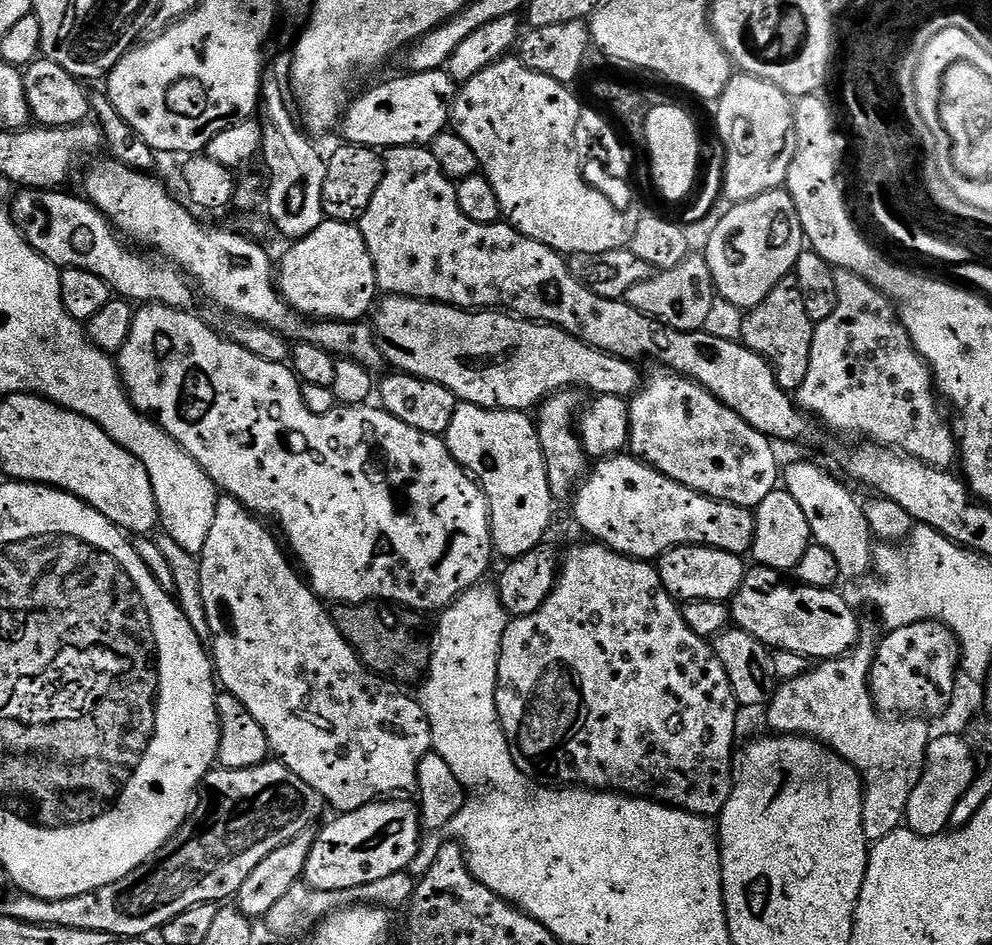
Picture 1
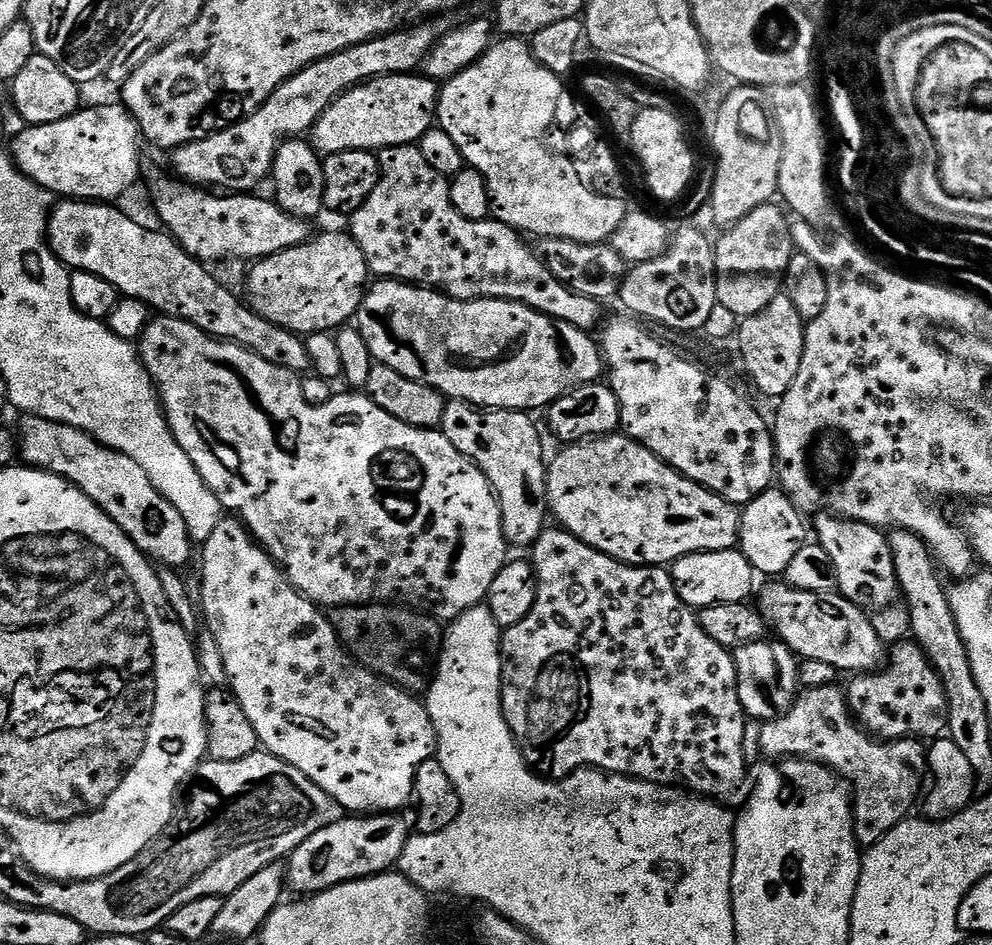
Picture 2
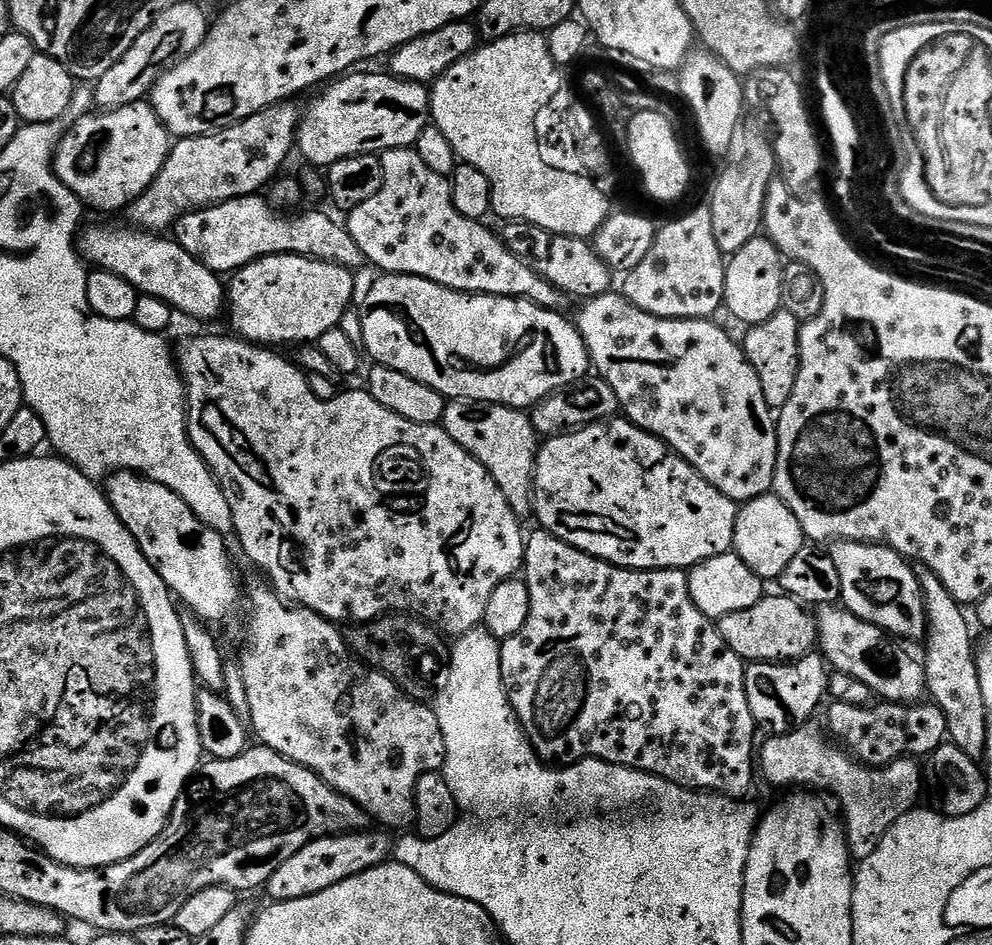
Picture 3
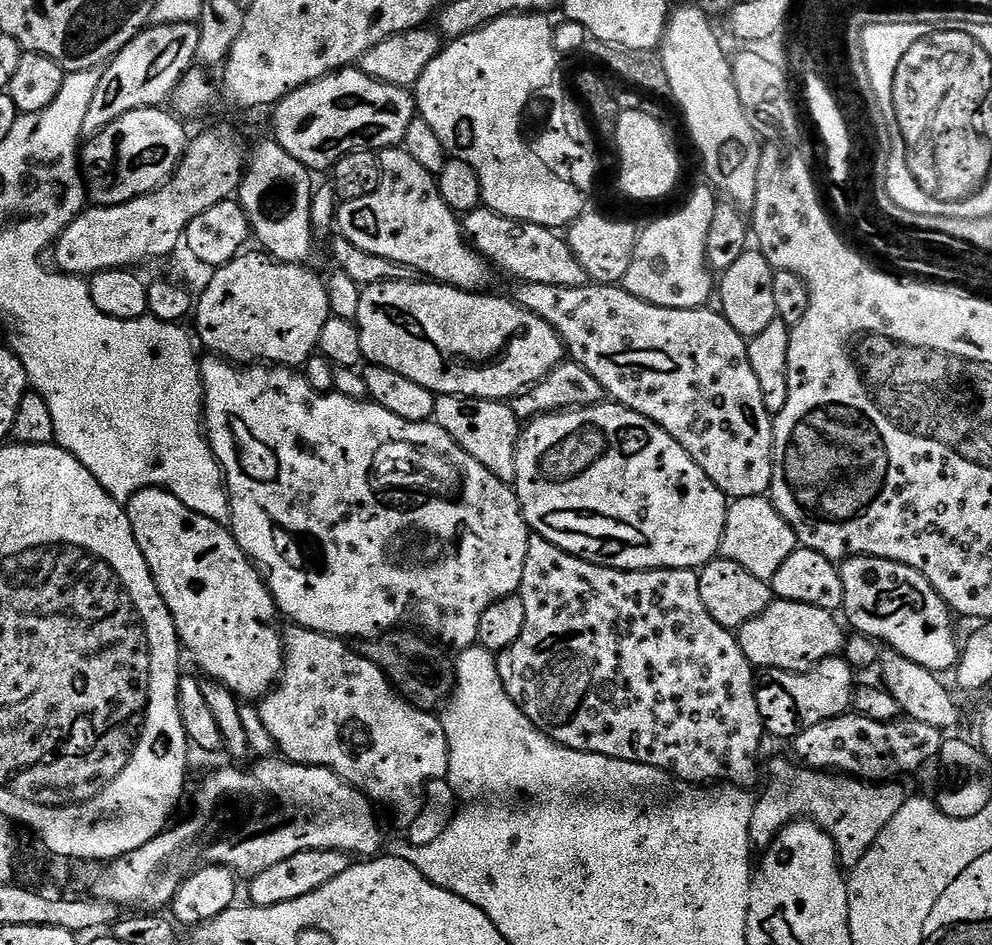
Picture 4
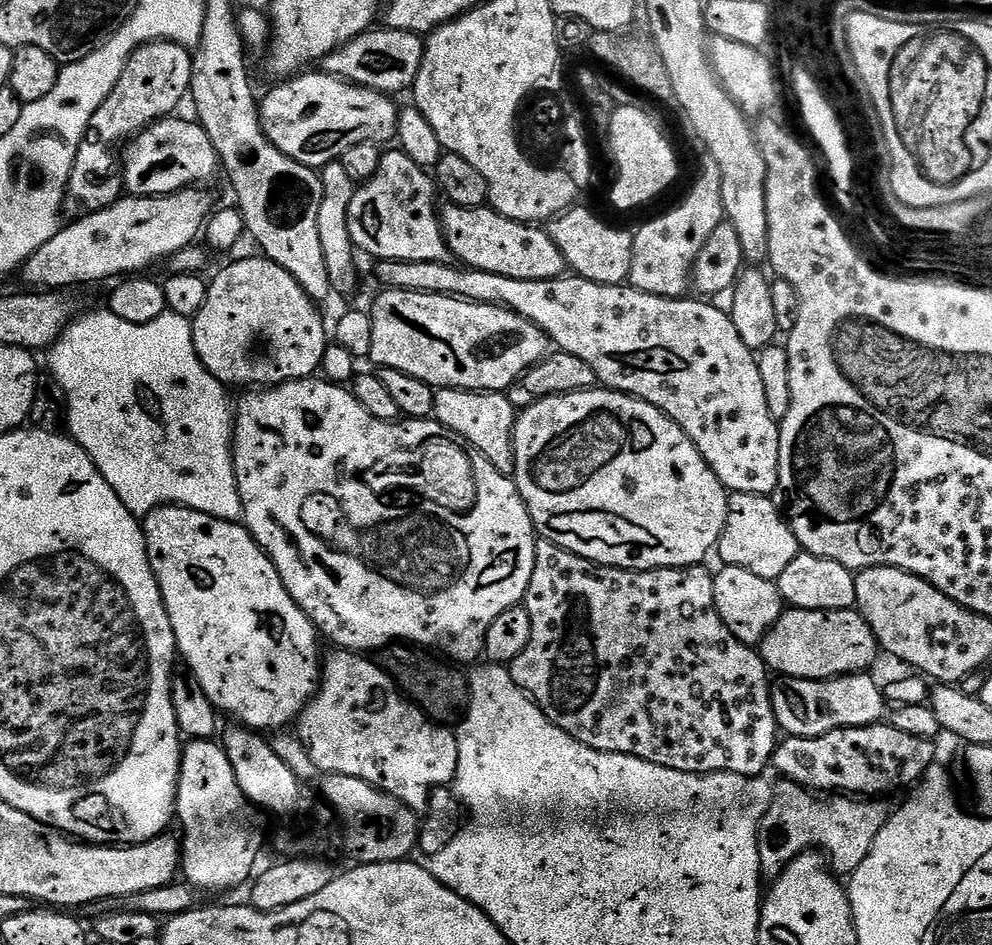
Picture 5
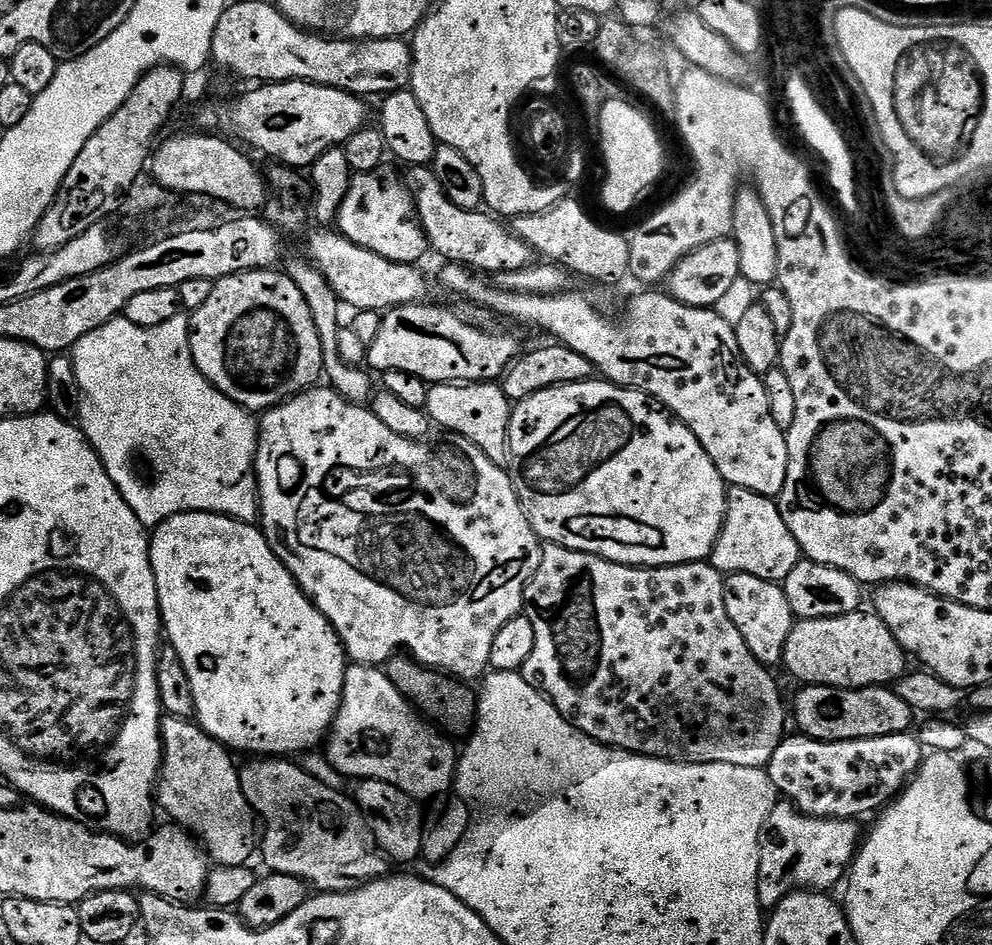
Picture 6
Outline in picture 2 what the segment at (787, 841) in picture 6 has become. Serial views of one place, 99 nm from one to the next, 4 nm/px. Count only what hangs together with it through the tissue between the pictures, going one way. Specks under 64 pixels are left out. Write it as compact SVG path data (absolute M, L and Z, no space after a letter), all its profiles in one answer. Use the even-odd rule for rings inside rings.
M836 684L804 688L786 714L777 720L759 725L760 752L769 756L769 761L779 762L785 758L812 760L815 764L824 764L837 772L849 785L854 797L854 819L856 822L856 843L861 849L873 848L881 838L890 834L909 815L916 804L916 795L920 792L920 783L925 783L928 758L926 748L919 739L890 740L881 742L868 735L852 714L848 706L848 697L843 687Z

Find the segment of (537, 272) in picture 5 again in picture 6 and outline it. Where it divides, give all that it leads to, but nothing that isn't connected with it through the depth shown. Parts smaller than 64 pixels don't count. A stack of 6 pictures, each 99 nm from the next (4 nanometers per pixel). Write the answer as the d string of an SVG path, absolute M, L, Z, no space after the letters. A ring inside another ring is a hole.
M416 166L409 167L407 172L409 176L407 179L410 181L410 187L418 205L418 219L424 226L424 233L428 235L433 253L436 251L438 255L444 256L440 258L453 264L466 264L480 274L513 272L527 268L533 263L534 253L531 246L522 242L522 238L515 236L511 227L504 225L503 228L500 225L503 223L499 219L493 218L484 210L474 212L454 210L435 179L427 175L424 177L420 173L423 171Z

